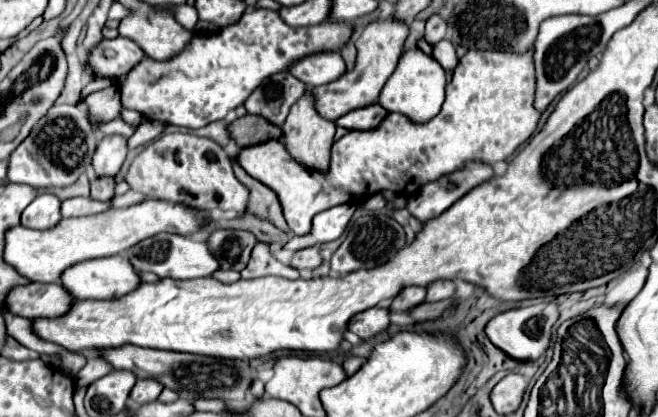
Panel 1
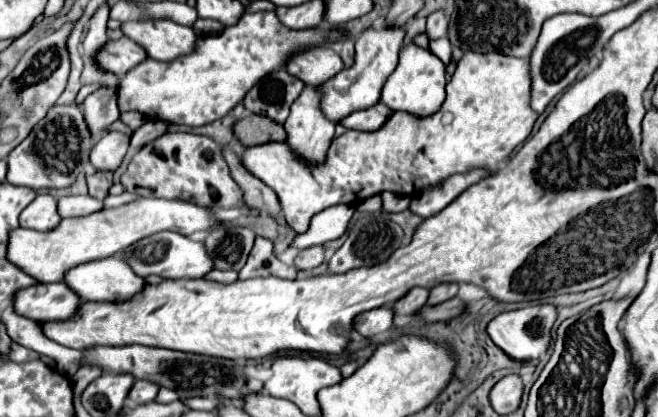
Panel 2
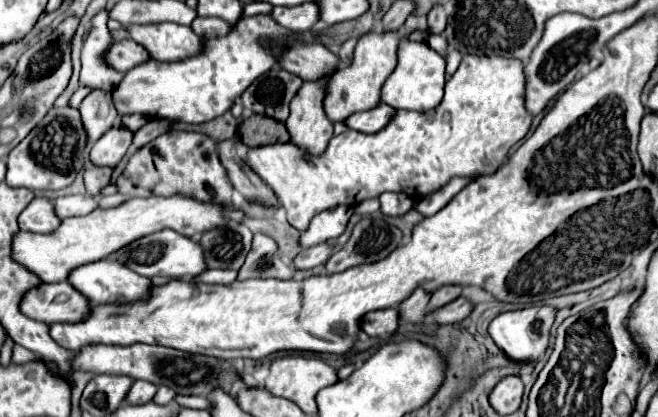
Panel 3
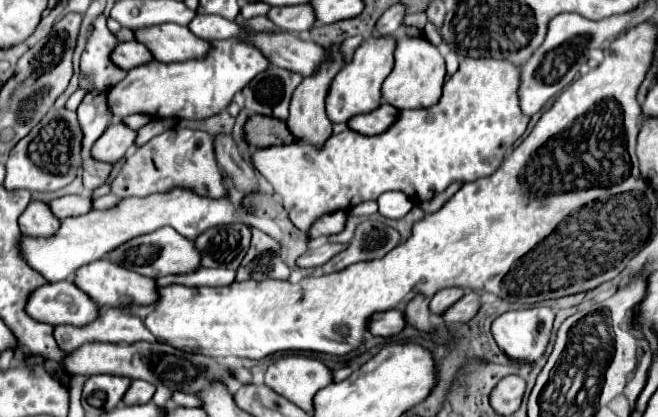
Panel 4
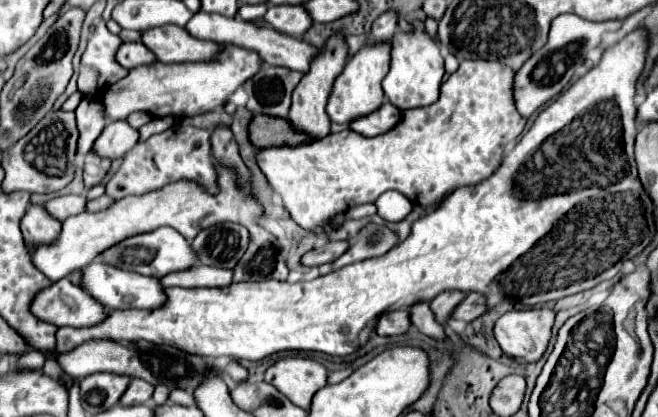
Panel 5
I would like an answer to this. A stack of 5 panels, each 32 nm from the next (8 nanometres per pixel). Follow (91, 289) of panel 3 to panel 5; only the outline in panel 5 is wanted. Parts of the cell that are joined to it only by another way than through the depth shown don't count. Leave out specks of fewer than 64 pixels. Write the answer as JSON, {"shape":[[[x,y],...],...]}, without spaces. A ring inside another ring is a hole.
{"shape":[[[94,262],[94,264],[86,266],[86,268],[82,268],[82,286],[86,288],[86,292],[92,298],[96,298],[108,310],[130,310],[130,308],[158,310],[158,308],[162,308],[166,304],[164,286],[160,284],[158,278],[136,276],[136,272],[124,272],[120,268],[112,268],[110,264]]]}

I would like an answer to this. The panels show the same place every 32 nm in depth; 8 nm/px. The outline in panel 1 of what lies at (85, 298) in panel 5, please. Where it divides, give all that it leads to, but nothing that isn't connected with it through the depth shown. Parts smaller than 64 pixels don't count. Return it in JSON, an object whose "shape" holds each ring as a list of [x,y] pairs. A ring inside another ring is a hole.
{"shape":[[[28,284],[14,288],[8,298],[8,308],[28,320],[60,318],[68,314],[76,298],[62,284]]]}

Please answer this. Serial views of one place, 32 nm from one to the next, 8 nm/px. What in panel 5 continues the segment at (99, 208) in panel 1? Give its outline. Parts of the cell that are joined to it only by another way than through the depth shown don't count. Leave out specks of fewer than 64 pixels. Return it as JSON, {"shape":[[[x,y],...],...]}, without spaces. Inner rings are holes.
{"shape":[[[58,196],[58,198],[52,198],[44,204],[46,212],[50,216],[54,216],[56,220],[66,220],[68,216],[74,216],[74,214],[80,214],[84,212],[84,204],[86,204],[86,198],[84,196]]]}

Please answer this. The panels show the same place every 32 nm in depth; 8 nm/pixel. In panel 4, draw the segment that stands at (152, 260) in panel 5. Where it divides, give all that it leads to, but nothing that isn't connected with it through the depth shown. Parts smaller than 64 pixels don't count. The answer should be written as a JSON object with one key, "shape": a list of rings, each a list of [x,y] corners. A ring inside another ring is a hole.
{"shape":[[[168,226],[124,242],[122,246],[108,252],[104,256],[104,260],[112,260],[114,264],[118,264],[122,268],[136,270],[138,274],[150,276],[150,278],[160,278],[160,276],[168,276],[168,274],[184,274],[184,272],[192,272],[200,266],[200,254],[196,252],[194,244]]]}

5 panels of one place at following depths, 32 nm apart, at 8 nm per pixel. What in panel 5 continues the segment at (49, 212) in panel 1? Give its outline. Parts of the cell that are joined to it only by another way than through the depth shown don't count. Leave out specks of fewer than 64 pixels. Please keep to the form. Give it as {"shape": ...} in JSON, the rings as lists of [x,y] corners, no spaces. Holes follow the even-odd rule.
{"shape":[[[32,206],[26,216],[22,218],[22,234],[24,234],[24,242],[28,244],[30,252],[36,246],[50,246],[60,238],[62,232],[62,224],[48,216],[48,212],[44,212],[42,206]]]}

